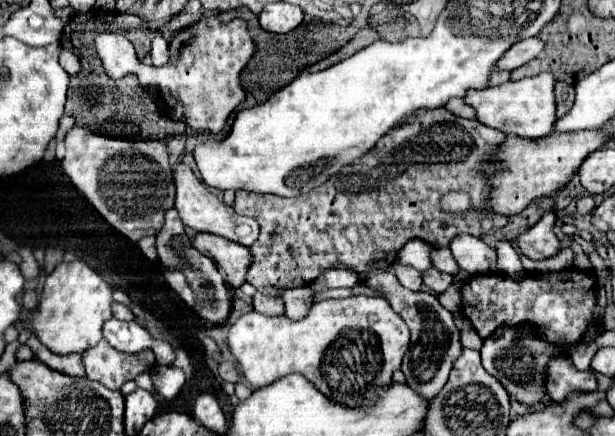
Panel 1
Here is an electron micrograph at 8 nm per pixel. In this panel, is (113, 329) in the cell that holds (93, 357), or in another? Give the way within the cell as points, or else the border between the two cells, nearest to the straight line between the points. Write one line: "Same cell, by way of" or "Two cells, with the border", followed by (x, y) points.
Two cells, with the border (103, 339), (106, 340), (106, 342), (108, 342), (110, 346), (116, 348), (116, 350), (121, 350), (122, 352), (136, 353)

